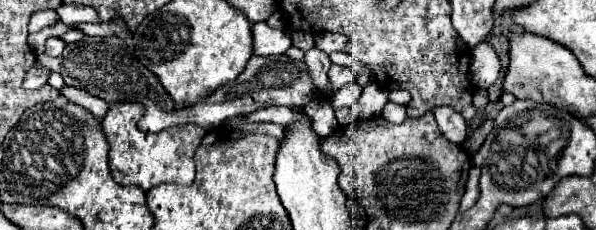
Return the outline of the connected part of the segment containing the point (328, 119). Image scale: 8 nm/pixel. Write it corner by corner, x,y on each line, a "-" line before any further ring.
314,99
303,110
310,116
312,128
321,139
326,139
339,126
333,108
328,101

